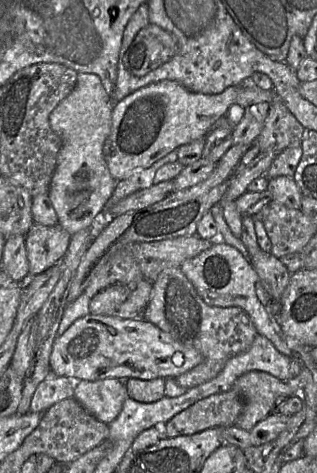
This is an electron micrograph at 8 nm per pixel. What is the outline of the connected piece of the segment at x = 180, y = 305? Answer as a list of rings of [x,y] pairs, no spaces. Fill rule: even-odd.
[[[180,267],[165,268],[152,282],[143,317],[176,341],[192,346],[202,354],[203,360],[199,365],[175,378],[180,386],[187,389],[213,379],[230,358],[248,350],[258,334],[250,316],[243,309],[208,305]]]

